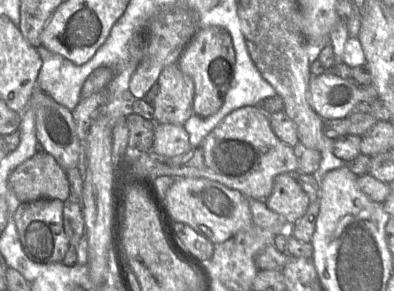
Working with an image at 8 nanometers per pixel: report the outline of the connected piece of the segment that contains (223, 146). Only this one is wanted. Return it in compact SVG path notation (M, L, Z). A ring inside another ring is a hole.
M244 106L228 114L198 145L175 157L166 157L153 151L131 150L127 158L127 173L125 180L149 180L159 176L203 177L217 181L231 189L240 191L247 198L264 200L269 197L273 189L274 179L282 173L292 173L299 169L294 147L282 142L272 130L269 116L260 106Z

